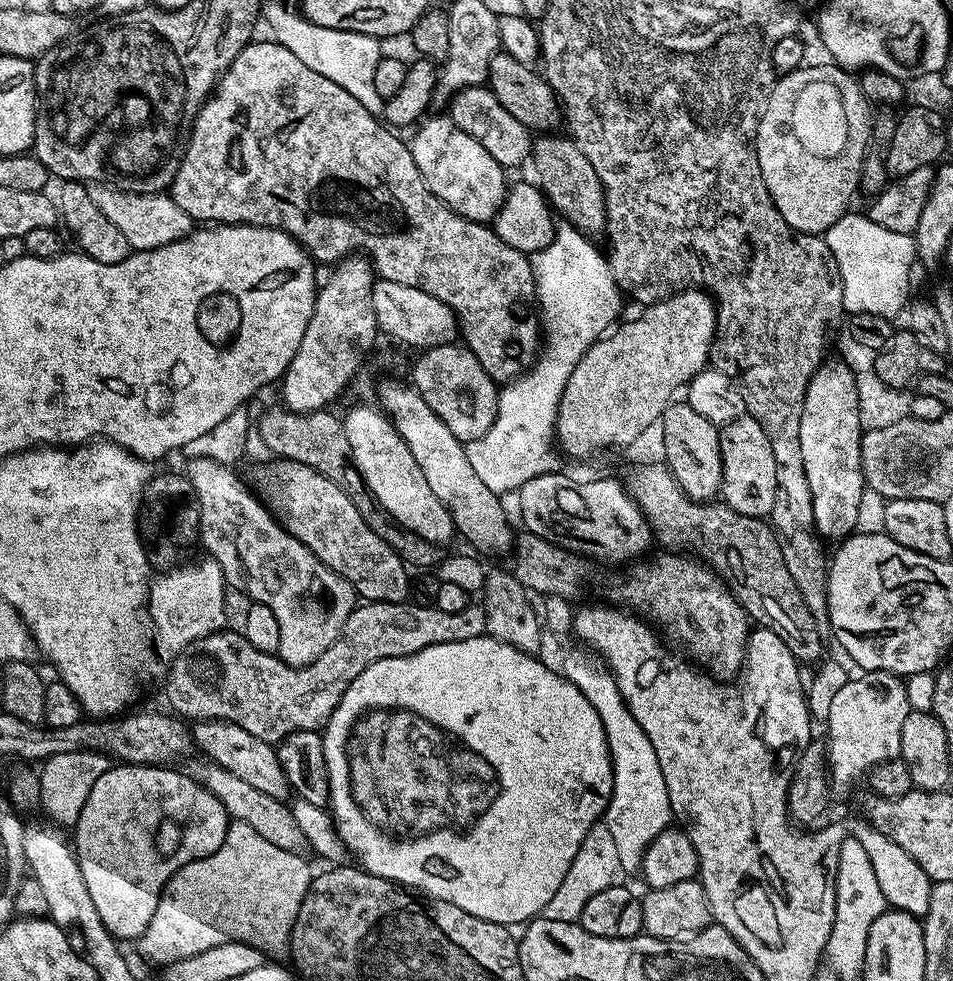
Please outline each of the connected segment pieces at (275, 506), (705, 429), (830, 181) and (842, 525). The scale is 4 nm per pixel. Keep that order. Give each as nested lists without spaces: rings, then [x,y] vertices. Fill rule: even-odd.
[[[277,459],[275,462],[265,463],[259,470],[261,470],[260,488],[265,496],[263,499],[272,515],[278,519],[280,527],[298,542],[305,544],[324,565],[334,570],[334,574],[346,578],[346,582],[350,582],[350,586],[361,601],[377,600],[387,604],[399,604],[409,599],[409,565],[404,563],[403,558],[385,540],[378,538],[374,530],[370,530],[366,518],[358,514],[358,506],[350,502],[350,498],[337,484],[330,482],[330,478],[310,470],[310,466],[302,466],[293,460]]]
[[[673,402],[658,421],[658,429],[664,435],[663,463],[674,474],[678,486],[691,500],[712,502],[721,495],[724,478],[722,476],[722,450],[720,449],[720,428],[710,418],[702,418],[694,406],[686,402]]]
[[[816,64],[813,68],[801,66],[795,72],[788,75],[781,75],[772,88],[772,93],[768,96],[768,101],[764,103],[764,112],[760,115],[760,124],[756,128],[756,153],[758,154],[758,166],[762,170],[762,178],[766,182],[766,190],[770,190],[770,198],[774,206],[778,206],[778,214],[786,218],[786,222],[796,232],[805,232],[811,236],[819,236],[828,231],[838,218],[842,218],[849,211],[852,204],[852,195],[860,188],[860,171],[864,165],[864,151],[868,135],[872,129],[873,109],[868,103],[868,99],[862,94],[857,77],[851,71],[839,66],[828,64]]]
[[[829,359],[810,378],[804,395],[802,418],[798,426],[798,439],[802,446],[802,466],[806,470],[806,482],[810,482],[810,494],[814,502],[814,522],[816,530],[825,541],[843,541],[857,531],[860,507],[864,504],[864,471],[862,470],[862,450],[860,437],[862,427],[859,420],[858,386],[850,366],[843,359]]]

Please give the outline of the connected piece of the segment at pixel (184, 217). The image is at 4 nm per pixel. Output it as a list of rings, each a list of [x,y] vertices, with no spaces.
[[[88,184],[90,198],[98,205],[98,210],[122,230],[126,242],[137,252],[148,252],[158,246],[166,246],[170,242],[180,240],[193,231],[194,221],[186,210],[180,209],[171,194],[155,192],[154,194],[138,194],[125,192],[122,188],[114,188],[110,184]]]

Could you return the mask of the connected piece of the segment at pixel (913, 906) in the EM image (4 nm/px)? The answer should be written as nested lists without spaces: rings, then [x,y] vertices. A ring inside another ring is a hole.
[[[867,818],[850,821],[846,824],[846,832],[851,839],[861,844],[862,850],[866,850],[867,856],[870,857],[870,867],[878,877],[878,886],[882,889],[885,905],[889,909],[923,918],[930,906],[934,883],[926,874],[926,870],[922,870],[922,866],[918,866],[918,862],[914,862],[914,858],[910,858],[910,854],[902,850],[902,846],[898,846],[898,842],[890,842],[890,838],[886,838],[886,834],[882,834],[882,830],[874,827],[872,821]]]

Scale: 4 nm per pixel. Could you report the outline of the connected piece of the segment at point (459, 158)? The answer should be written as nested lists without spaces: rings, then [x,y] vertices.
[[[447,115],[431,116],[415,129],[416,137],[410,140],[414,162],[418,162],[426,186],[453,212],[467,220],[477,220],[480,224],[495,221],[508,193],[509,181],[504,180],[506,169],[490,158],[482,142],[474,142],[470,134],[451,127]]]

